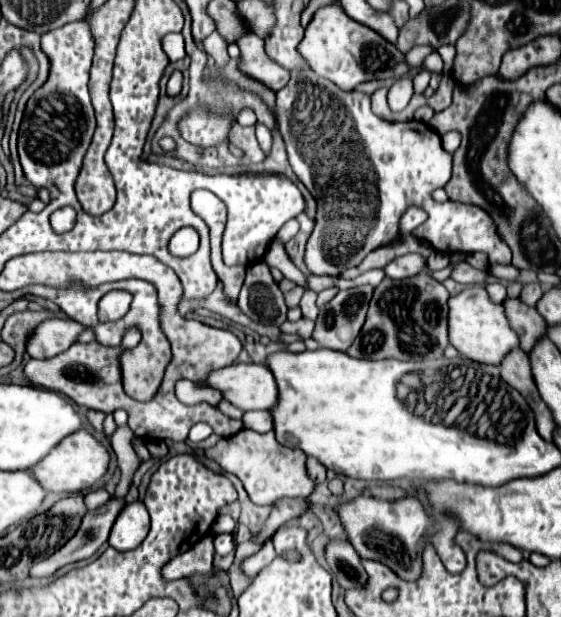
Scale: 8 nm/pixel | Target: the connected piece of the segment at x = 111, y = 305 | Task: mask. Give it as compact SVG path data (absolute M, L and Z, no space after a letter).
M110 290L106 296L103 296L98 303L98 312L100 312L100 322L110 322L118 320L124 316L130 308L132 294L124 290Z

